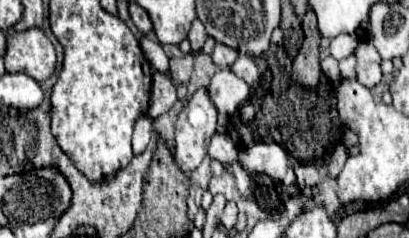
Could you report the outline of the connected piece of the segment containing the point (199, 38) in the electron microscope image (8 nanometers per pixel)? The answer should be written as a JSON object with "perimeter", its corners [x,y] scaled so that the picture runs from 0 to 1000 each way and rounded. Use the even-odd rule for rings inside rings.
{"perimeter":[[[474,84],[469,92],[469,118],[465,118],[465,134],[460,134],[460,168],[465,168],[465,185],[469,185],[469,210],[479,218],[479,210],[489,210],[494,193],[499,193],[499,168],[509,160],[509,134],[504,134],[504,118],[499,118],[499,101],[489,92],[489,84]]]}

